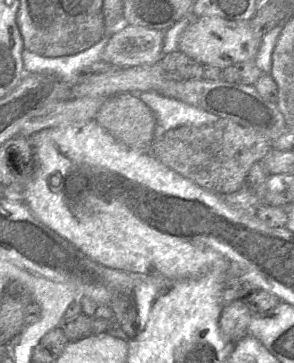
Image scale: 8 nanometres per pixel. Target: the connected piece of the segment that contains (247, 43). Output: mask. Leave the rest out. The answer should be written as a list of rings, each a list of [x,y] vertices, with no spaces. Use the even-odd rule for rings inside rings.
[[[204,16],[188,26],[178,40],[178,51],[203,65],[222,70],[236,63],[252,61],[259,50],[262,38],[256,36],[249,21],[234,21],[218,16]]]

